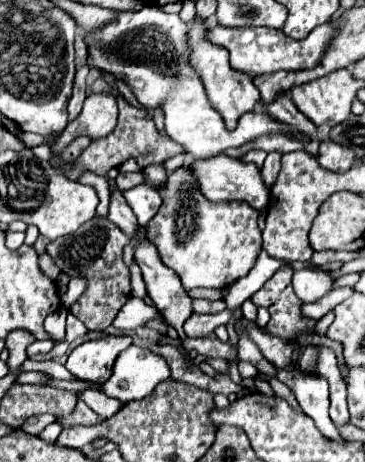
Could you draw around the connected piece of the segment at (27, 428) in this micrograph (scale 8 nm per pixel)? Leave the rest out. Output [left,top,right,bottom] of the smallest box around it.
[22,413,57,436]

